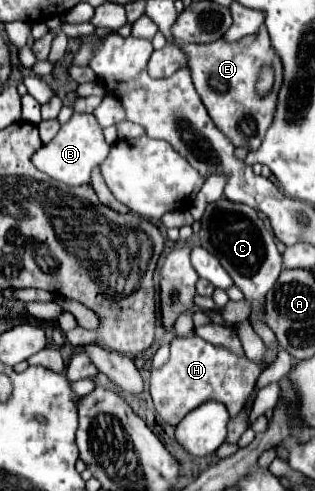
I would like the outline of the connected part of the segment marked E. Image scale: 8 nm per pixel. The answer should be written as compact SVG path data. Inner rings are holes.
M262 26L256 34L244 36L236 42L226 42L220 38L212 44L182 44L178 48L182 48L182 52L188 56L192 82L214 124L232 140L234 146L248 150L260 146L272 122L276 92L283 82L283 66L270 46L266 26ZM264 66L274 68L274 86L266 96L260 96L256 84Z

